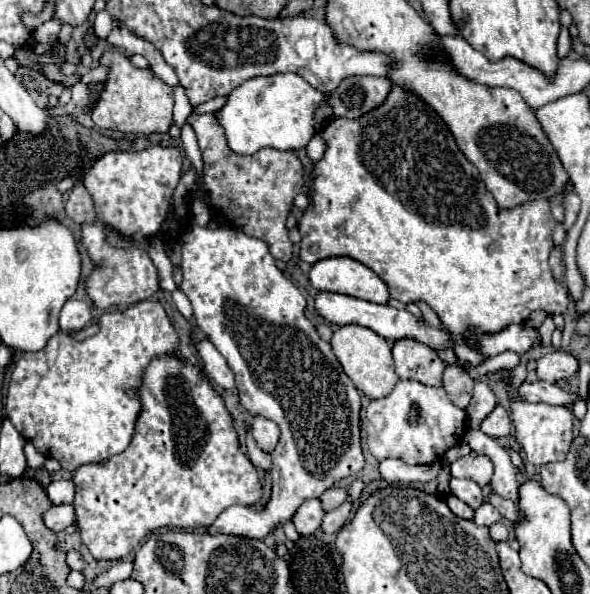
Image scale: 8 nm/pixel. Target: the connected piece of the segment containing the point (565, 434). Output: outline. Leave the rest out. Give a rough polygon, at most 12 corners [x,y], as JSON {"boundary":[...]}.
{"boundary":[[527,363],[512,374],[510,418],[530,464],[562,462],[572,410],[518,398]]}

